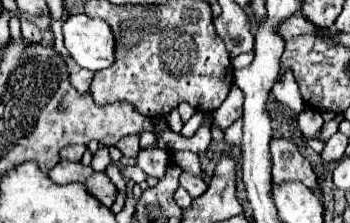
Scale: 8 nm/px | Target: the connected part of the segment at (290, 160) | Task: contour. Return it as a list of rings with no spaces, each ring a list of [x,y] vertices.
[[[277,138],[271,142],[273,154],[273,182],[303,182],[313,188],[317,198],[323,200],[323,192],[319,180],[311,168],[311,162],[299,152],[299,148],[285,138]]]

